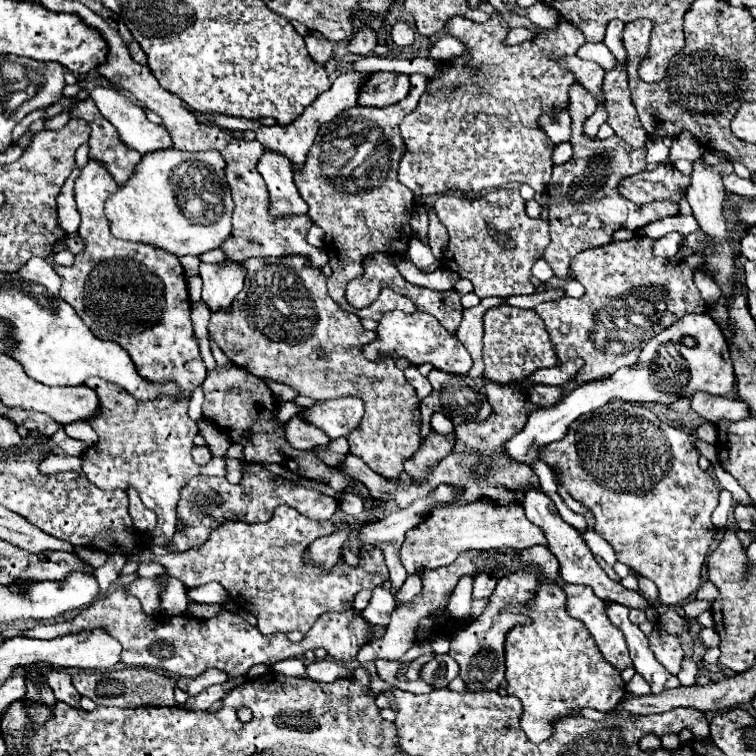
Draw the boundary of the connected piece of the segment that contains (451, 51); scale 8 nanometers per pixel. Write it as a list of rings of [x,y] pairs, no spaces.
[[[452,36],[438,38],[430,48],[430,58],[434,58],[436,62],[446,62],[458,54],[464,54],[464,44]]]

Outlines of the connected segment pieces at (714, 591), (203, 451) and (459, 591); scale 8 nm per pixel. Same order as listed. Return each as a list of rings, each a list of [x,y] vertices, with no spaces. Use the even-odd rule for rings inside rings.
[[[704,580],[702,586],[700,586],[700,588],[696,590],[696,594],[694,594],[694,598],[698,598],[698,600],[708,600],[708,602],[712,602],[716,596],[718,596],[718,588],[716,588],[710,580]]]
[[[194,446],[192,448],[192,456],[194,456],[194,462],[196,464],[208,464],[210,458],[212,458],[208,446]]]
[[[462,576],[458,586],[454,588],[452,596],[450,596],[450,602],[448,602],[448,618],[464,618],[468,616],[468,608],[470,608],[470,602],[472,602],[474,578],[472,576]]]

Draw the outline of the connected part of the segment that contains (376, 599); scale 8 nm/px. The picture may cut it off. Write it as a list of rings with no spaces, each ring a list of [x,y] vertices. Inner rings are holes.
[[[376,586],[370,604],[364,608],[362,616],[366,616],[366,620],[370,620],[372,624],[384,624],[388,626],[390,622],[390,614],[394,612],[396,604],[394,604],[394,594],[390,590],[386,590],[384,586]]]

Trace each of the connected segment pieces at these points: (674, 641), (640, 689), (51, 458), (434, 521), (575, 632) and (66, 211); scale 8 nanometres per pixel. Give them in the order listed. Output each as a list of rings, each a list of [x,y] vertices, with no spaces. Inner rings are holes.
[[[656,626],[654,632],[648,636],[650,640],[650,650],[654,652],[656,660],[670,672],[670,674],[678,674],[682,668],[682,660],[684,660],[684,650],[680,646],[680,640],[672,634],[660,632],[660,628]]]
[[[636,672],[634,678],[626,684],[626,690],[628,690],[628,692],[636,692],[636,694],[648,694],[648,692],[650,692],[650,686],[648,686],[648,682],[644,680],[644,676],[640,676],[640,674]]]
[[[50,454],[40,464],[39,470],[43,474],[55,474],[66,471],[81,473],[82,463],[79,457]]]
[[[480,500],[472,506],[444,506],[430,514],[426,522],[406,532],[406,540],[400,548],[400,560],[408,574],[434,570],[440,566],[450,566],[460,554],[468,550],[520,550],[530,548],[534,544],[546,544],[544,534],[536,528],[526,516],[522,516],[522,508],[496,508],[492,500]]]
[[[540,584],[532,600],[508,604],[506,610],[530,620],[530,624],[516,624],[506,634],[506,690],[510,696],[520,698],[524,706],[520,726],[534,744],[540,744],[552,734],[552,722],[568,716],[576,708],[614,710],[625,694],[620,671],[602,658],[588,628],[568,616],[560,588]]]
[[[74,170],[58,194],[58,224],[60,228],[64,228],[66,234],[74,234],[80,224],[80,216],[74,202],[74,182],[78,176],[80,170]]]

